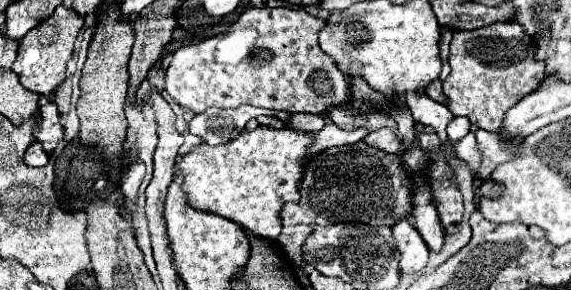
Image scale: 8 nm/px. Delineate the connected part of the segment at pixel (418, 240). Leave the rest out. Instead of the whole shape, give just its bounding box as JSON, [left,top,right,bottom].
[392,217,428,273]

